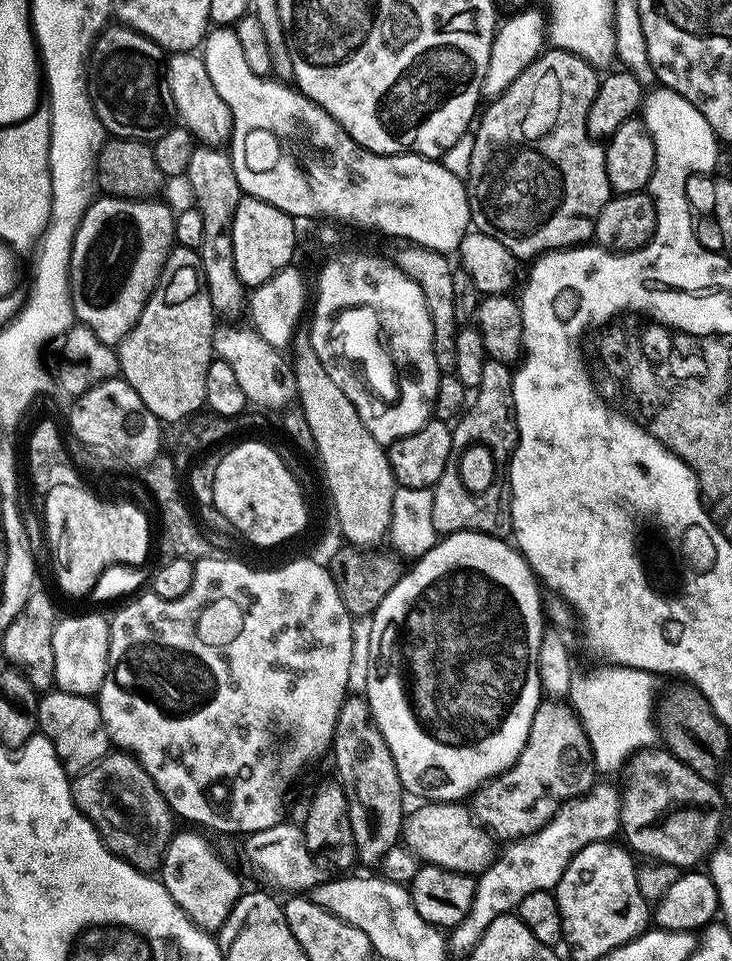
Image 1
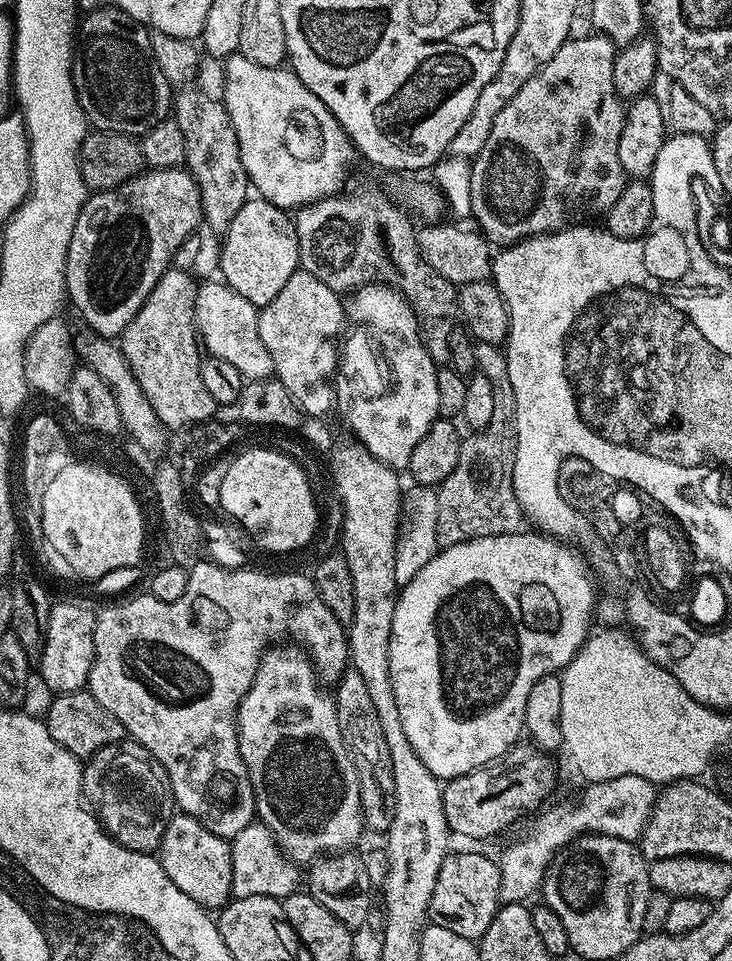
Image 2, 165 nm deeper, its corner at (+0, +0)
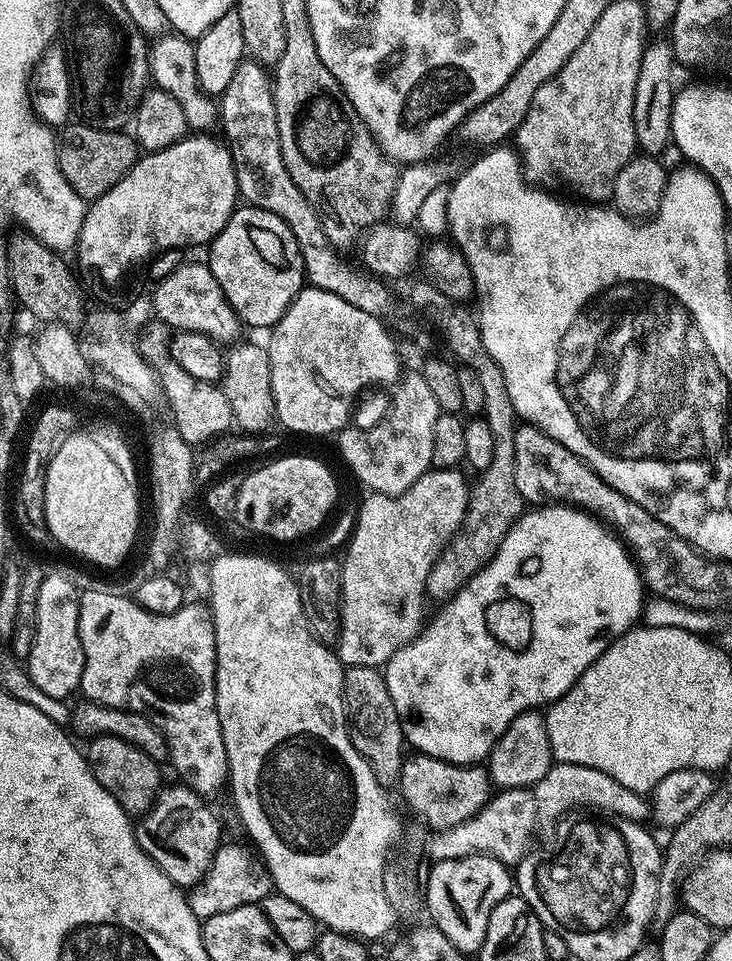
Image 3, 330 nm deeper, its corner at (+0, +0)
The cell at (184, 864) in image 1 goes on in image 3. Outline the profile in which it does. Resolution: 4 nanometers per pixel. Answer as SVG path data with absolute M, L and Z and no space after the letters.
M161 787L156 803L135 825L136 841L181 890L190 890L210 870L222 837L215 814L204 805L207 804L205 797L199 796L193 788L179 787Z

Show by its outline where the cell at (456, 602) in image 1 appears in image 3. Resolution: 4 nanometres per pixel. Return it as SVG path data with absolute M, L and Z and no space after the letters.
M559 502L551 506L536 506L525 511L514 527L508 531L506 538L502 538L502 546L498 546L492 561L482 570L478 570L448 600L443 601L441 608L444 609L433 620L431 617L409 644L402 646L402 650L398 650L388 659L383 669L384 681L400 715L400 725L404 727L405 741L411 747L413 744L416 747L413 749L417 753L445 760L448 764L476 766L487 761L488 755L492 753L492 747L498 742L498 738L502 738L510 722L518 718L518 714L536 710L560 700L572 689L574 682L578 682L580 675L612 645L612 641L617 636L633 628L641 619L641 608L645 599L644 581L640 578L640 569L636 567L635 560L628 555L628 549L620 543L619 539L591 512L583 511L575 506L565 506Z

